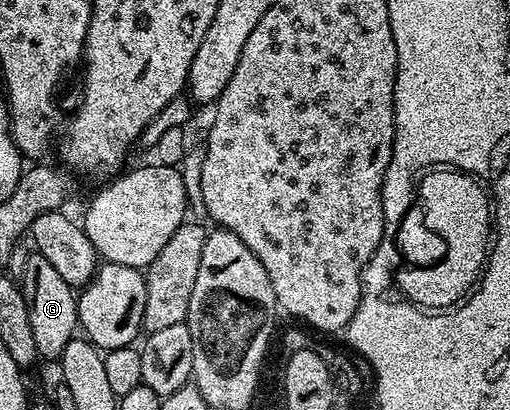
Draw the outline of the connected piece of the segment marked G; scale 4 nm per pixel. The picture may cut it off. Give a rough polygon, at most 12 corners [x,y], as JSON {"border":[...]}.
{"border":[[39,254],[19,275],[38,357],[78,335],[78,293]]}

